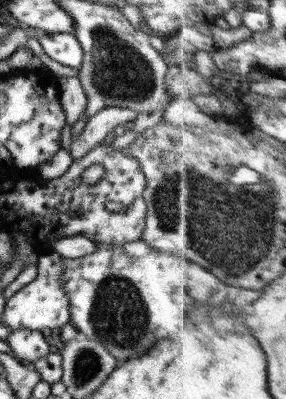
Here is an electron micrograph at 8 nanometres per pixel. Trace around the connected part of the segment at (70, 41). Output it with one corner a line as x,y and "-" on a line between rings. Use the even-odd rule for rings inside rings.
53,33
38,38
45,54
71,68
79,69
82,65
84,50
74,33

